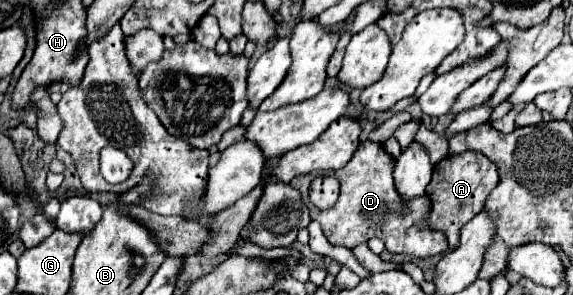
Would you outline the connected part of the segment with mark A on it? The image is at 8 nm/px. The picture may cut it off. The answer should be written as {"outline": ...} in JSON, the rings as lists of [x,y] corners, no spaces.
{"outline":[[[462,152],[462,154],[450,154],[446,158],[442,158],[436,166],[434,166],[434,174],[432,174],[432,182],[426,188],[426,196],[430,198],[430,212],[426,216],[426,226],[442,232],[448,240],[450,250],[458,248],[460,242],[460,228],[472,220],[472,216],[484,208],[484,202],[490,194],[490,190],[498,184],[498,168],[496,164],[486,158],[480,152]]]}

